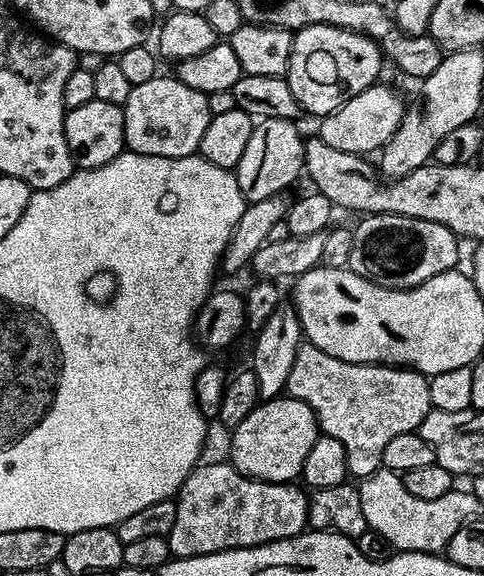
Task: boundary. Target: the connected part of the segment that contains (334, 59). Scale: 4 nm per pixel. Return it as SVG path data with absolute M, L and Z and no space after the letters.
M309 25L294 32L286 80L300 108L316 117L331 115L357 93L380 82L379 70L385 67L385 56L366 35L333 25Z

